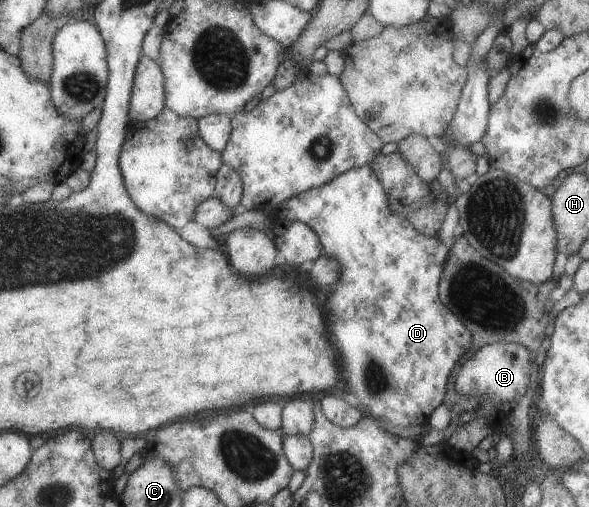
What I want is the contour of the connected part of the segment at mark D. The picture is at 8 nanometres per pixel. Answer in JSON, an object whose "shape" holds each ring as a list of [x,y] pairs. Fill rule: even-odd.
{"shape":[[[369,165],[346,170],[344,174],[337,175],[336,178],[332,178],[321,186],[303,191],[297,196],[287,199],[286,203],[282,203],[282,207],[280,207],[280,219],[288,221],[288,217],[296,217],[298,221],[303,221],[310,227],[317,235],[324,253],[337,259],[339,263],[340,285],[336,285],[332,289],[332,295],[326,297],[326,309],[330,315],[330,339],[334,339],[334,347],[338,347],[338,353],[341,357],[343,388],[350,391],[358,399],[358,408],[365,415],[402,427],[417,424],[426,427],[429,423],[428,417],[434,408],[442,404],[444,387],[446,387],[446,379],[448,379],[450,369],[454,367],[454,363],[460,361],[460,357],[471,344],[471,333],[466,329],[466,326],[459,319],[456,319],[454,313],[450,313],[438,299],[438,281],[440,281],[440,273],[442,273],[444,262],[448,257],[449,248],[440,240],[416,231],[406,218],[396,215],[388,209],[382,184]]]}

